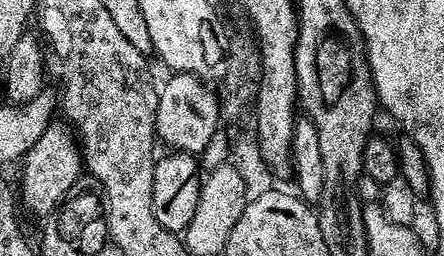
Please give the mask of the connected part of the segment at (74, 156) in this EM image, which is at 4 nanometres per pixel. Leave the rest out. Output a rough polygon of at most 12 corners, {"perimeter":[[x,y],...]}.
{"perimeter":[[52,121],[22,160],[18,199],[39,217],[82,177],[77,136]]}

